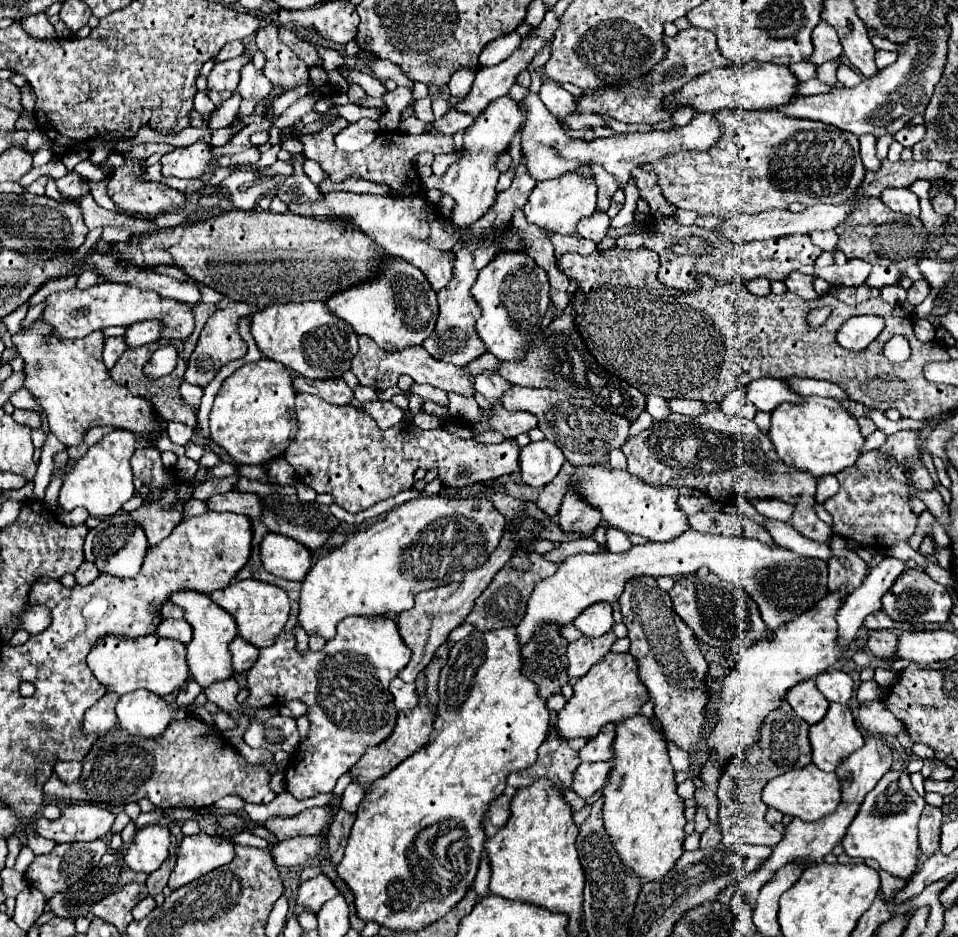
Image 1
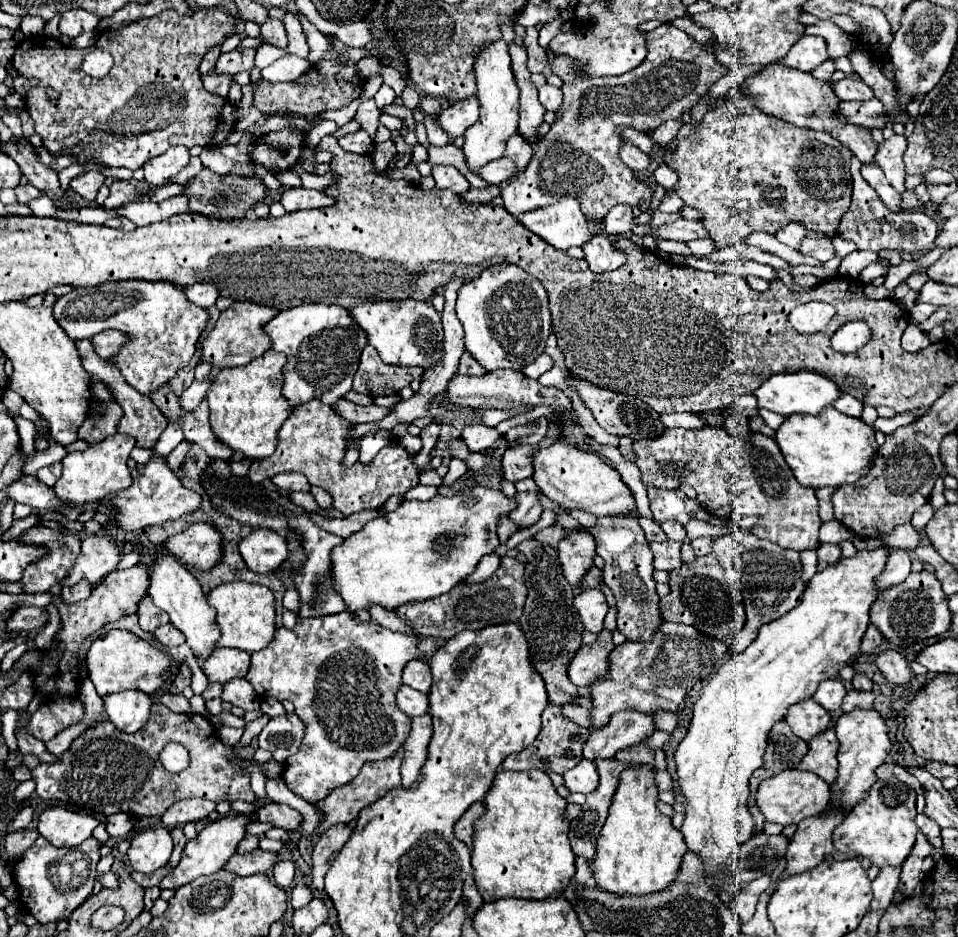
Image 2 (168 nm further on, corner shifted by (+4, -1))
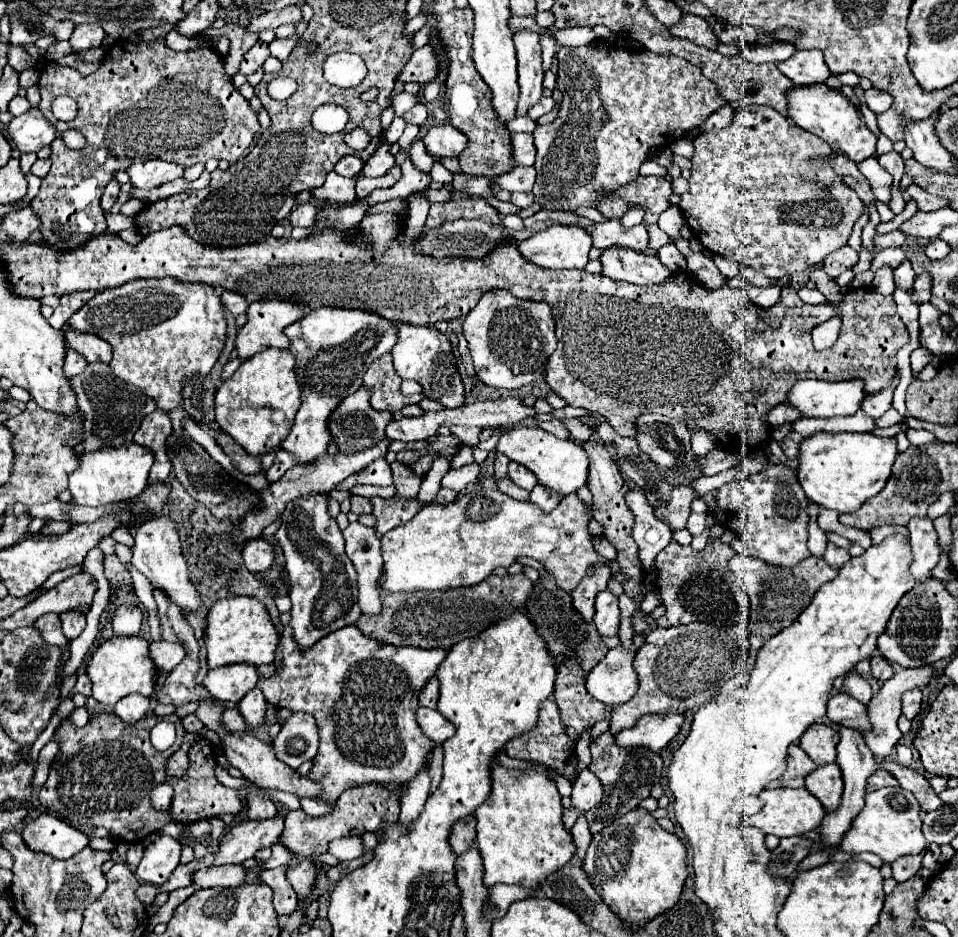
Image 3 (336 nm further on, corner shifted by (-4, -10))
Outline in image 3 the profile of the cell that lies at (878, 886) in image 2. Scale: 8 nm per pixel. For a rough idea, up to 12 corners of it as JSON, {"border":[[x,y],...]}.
{"border":[[904,855],[892,863],[894,879],[908,881],[922,867],[922,857]]}

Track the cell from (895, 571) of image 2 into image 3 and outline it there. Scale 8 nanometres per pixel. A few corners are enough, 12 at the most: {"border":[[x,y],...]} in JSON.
{"border":[[912,517],[912,575],[924,581],[940,559],[930,517]]}

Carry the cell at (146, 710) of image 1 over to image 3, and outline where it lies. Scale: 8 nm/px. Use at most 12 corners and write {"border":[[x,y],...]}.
{"border":[[128,695],[114,705],[124,723],[136,723],[148,713],[148,697]]}

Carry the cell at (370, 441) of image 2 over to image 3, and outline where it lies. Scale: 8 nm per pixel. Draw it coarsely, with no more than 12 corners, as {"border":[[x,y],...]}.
{"border":[[376,459],[362,473],[350,475],[334,489],[356,483],[388,487],[392,471],[386,459]]}

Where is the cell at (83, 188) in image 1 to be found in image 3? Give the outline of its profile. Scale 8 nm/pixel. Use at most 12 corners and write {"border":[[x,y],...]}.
{"border":[[116,179],[106,185],[102,193],[102,209],[108,213],[120,193]]}

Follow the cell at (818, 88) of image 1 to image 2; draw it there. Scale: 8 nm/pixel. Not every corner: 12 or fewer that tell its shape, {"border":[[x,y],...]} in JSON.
{"border":[[850,78],[830,84],[840,100],[868,100],[872,90]]}

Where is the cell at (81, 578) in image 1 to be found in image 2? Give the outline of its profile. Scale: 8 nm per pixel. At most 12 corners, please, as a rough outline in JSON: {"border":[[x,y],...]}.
{"border":[[84,582],[62,588],[64,602],[88,598],[92,586]]}

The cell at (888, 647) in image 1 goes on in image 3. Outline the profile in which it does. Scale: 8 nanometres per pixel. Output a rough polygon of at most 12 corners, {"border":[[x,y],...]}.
{"border":[[908,691],[902,699],[902,715],[914,719],[920,711],[922,693]]}

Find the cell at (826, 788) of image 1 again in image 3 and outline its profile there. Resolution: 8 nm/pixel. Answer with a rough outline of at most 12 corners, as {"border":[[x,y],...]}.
{"border":[[764,789],[744,823],[776,837],[804,835],[824,819],[800,789]]}

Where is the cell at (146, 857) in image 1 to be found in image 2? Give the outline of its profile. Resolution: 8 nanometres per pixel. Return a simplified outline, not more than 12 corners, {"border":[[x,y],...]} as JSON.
{"border":[[164,826],[132,838],[132,870],[152,874],[166,866],[172,836]]}

